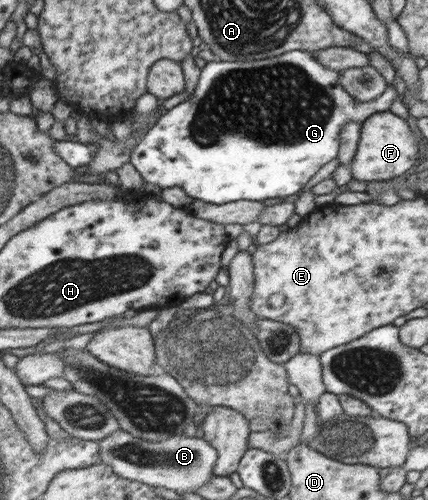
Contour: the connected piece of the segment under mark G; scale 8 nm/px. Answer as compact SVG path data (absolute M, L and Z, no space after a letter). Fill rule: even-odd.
M288 51L279 56L271 58L252 60L252 61L229 61L214 59L208 62L201 69L198 84L193 94L183 103L172 107L169 112L164 113L156 122L156 125L150 129L139 142L138 147L132 151L131 162L137 168L138 173L142 176L143 183L156 184L163 189L168 187L182 187L194 200L198 199L205 203L226 204L235 201L264 201L264 199L274 199L274 197L288 197L294 195L298 191L304 189L304 185L310 181L313 175L332 159L338 157L341 127L348 121L363 122L368 117L376 113L382 113L390 110L390 107L396 98L399 97L398 91L391 86L387 86L384 93L369 102L355 103L346 90L344 90L338 82L339 72L331 71L318 63L318 59L314 59L314 53L310 51Z

